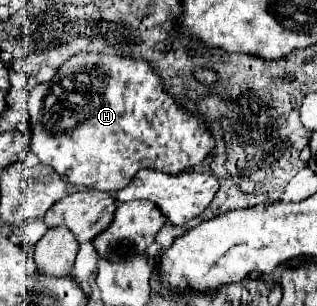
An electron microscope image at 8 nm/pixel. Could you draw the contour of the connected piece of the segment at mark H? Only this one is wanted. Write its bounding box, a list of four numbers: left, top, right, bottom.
[28,54,214,192]

